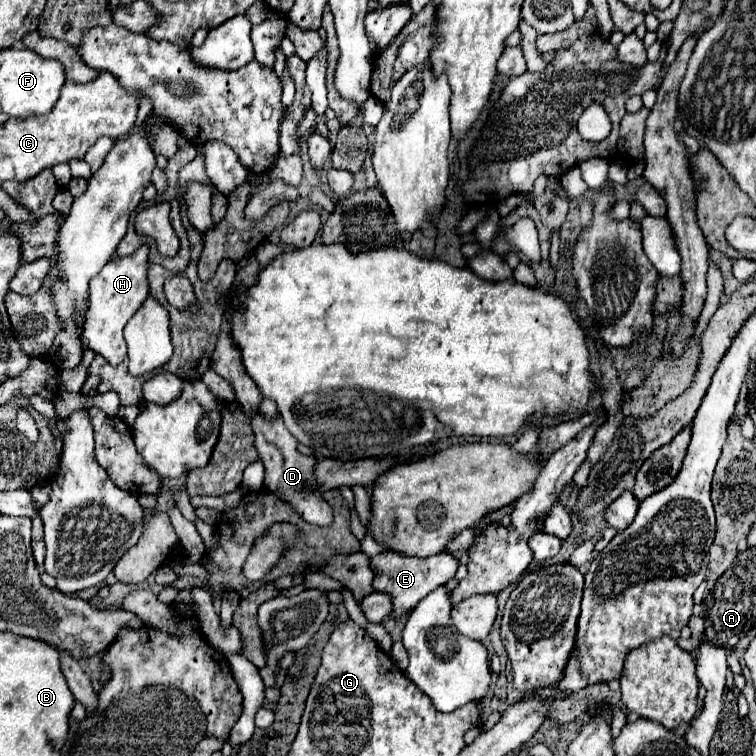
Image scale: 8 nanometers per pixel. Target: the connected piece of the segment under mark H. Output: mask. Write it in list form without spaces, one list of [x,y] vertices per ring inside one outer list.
[[[142,244],[132,256],[112,258],[100,270],[100,274],[90,280],[90,308],[84,324],[84,340],[94,354],[104,356],[112,366],[120,364],[126,358],[126,342],[122,334],[124,326],[150,294],[146,278],[148,268],[148,246]]]

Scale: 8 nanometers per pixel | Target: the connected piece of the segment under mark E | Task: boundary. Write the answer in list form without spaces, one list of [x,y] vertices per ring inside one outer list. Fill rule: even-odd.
[[[382,552],[374,558],[370,558],[370,568],[374,572],[374,592],[384,592],[392,596],[392,616],[400,618],[402,614],[410,612],[424,596],[428,596],[432,590],[436,590],[438,586],[444,586],[448,580],[454,578],[456,568],[458,568],[458,560],[452,554],[440,552],[436,556],[428,556],[428,558],[408,558],[402,556],[398,552]]]

